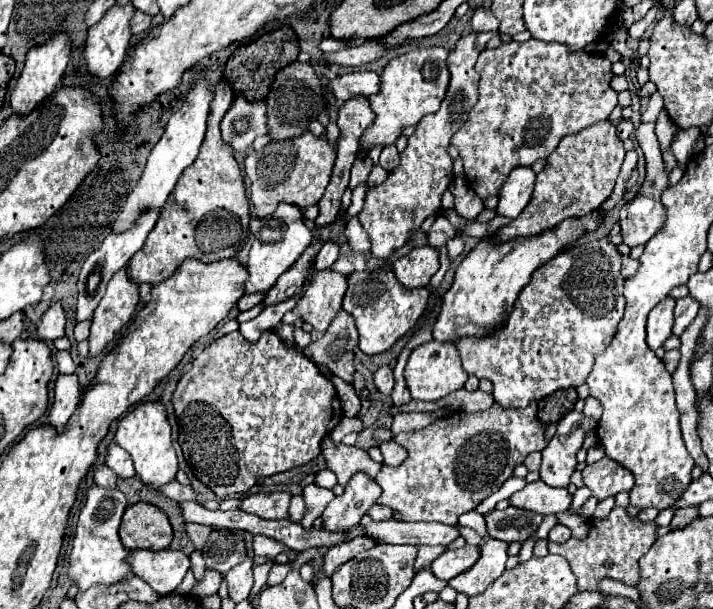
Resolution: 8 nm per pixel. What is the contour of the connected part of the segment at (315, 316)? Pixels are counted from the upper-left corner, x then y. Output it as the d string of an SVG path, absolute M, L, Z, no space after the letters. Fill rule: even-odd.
M331 268L315 270L311 286L297 302L297 306L283 316L282 322L295 324L297 318L301 318L313 324L315 330L325 332L329 322L335 318L335 312L339 312L341 308L345 290L347 290L345 274L339 274Z

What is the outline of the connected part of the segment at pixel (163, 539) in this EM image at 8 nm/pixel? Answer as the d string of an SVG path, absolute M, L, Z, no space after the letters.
M137 502L127 506L119 536L123 546L129 550L163 550L171 544L173 530L161 508L147 502Z

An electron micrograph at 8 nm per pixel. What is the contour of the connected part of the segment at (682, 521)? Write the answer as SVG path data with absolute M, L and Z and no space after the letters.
M689 506L689 508L677 508L675 510L675 516L671 520L671 530L677 530L677 528L683 528L687 524L691 524L691 520L697 518L697 508Z

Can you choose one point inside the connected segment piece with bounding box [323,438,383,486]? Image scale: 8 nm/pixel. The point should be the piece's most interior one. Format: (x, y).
(346, 461)

